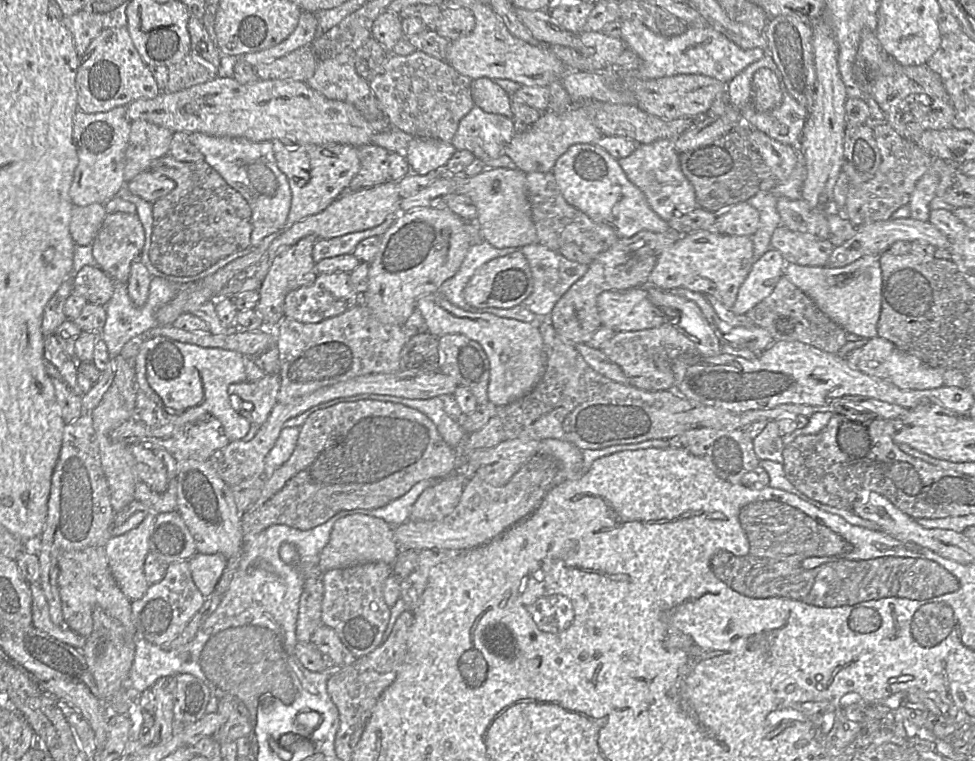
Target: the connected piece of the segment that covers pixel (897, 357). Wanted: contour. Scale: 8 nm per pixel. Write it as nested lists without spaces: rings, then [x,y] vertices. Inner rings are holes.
[[[878,336],[868,339],[866,344],[847,353],[844,357],[852,368],[869,376],[886,379],[900,389],[926,390],[945,385],[943,374],[939,369],[915,355],[902,351],[892,342]]]

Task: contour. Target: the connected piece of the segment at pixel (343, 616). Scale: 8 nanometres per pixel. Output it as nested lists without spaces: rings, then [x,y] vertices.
[[[385,562],[334,568],[321,575],[324,586],[322,625],[334,629],[345,647],[356,658],[372,652],[382,642],[391,614],[391,607],[383,597],[383,584],[390,575],[390,564]]]

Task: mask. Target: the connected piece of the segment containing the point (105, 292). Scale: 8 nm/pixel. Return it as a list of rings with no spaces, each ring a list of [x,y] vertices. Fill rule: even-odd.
[[[83,266],[73,277],[72,293],[84,297],[88,303],[104,306],[112,297],[115,282],[97,266]]]

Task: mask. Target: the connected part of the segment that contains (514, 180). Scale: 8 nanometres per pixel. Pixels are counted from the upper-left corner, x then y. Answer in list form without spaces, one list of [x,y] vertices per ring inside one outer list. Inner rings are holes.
[[[494,168],[486,169],[471,177],[461,175],[455,178],[457,183],[456,193],[468,196],[476,206],[477,216],[475,223],[482,240],[498,249],[521,248],[529,244],[538,243],[527,198],[526,175],[526,173],[518,169]]]

